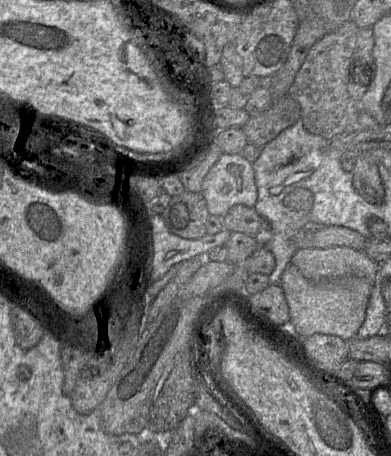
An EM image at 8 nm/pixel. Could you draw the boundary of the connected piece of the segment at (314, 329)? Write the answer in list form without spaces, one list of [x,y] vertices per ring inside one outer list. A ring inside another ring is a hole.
[[[291,263],[281,275],[280,286],[289,308],[289,326],[286,329],[300,338],[321,333],[338,336],[345,341],[355,338],[363,324],[372,291],[371,283],[358,277],[334,282],[311,282]]]

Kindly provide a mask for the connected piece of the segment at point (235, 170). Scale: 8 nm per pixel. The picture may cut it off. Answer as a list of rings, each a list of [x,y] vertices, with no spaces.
[[[222,153],[205,176],[201,194],[209,214],[217,217],[235,205],[254,208],[257,186],[252,164],[241,154]]]

